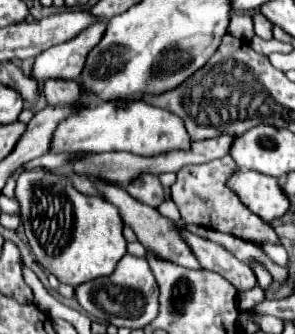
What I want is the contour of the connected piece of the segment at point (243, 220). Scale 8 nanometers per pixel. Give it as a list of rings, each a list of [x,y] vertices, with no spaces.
[[[230,155],[222,159],[214,159],[212,163],[202,165],[188,165],[178,171],[176,183],[170,187],[170,197],[180,209],[180,215],[184,223],[194,223],[206,229],[222,231],[228,235],[234,235],[238,239],[250,241],[250,243],[278,243],[278,237],[270,225],[266,225],[258,215],[254,215],[242,201],[226,187],[226,179],[234,173],[236,163],[230,159]]]

